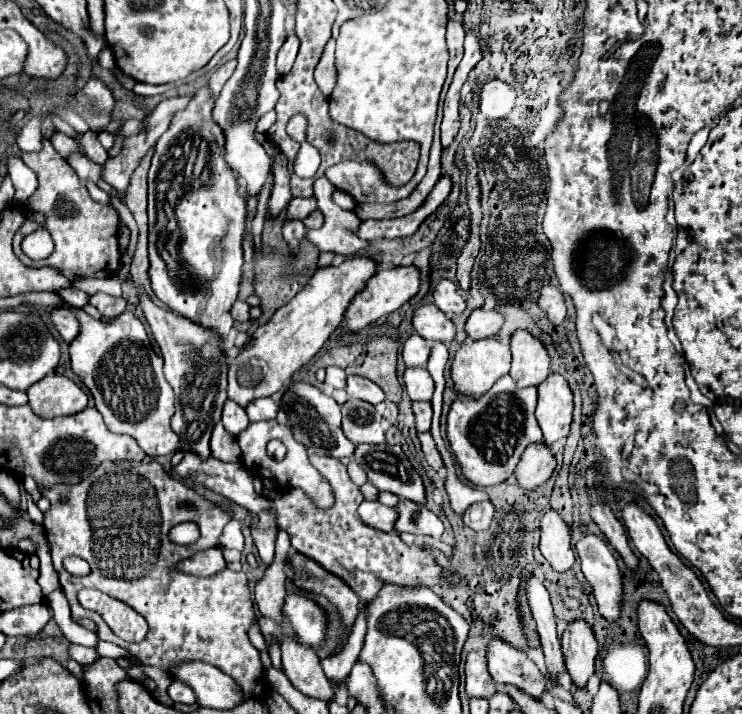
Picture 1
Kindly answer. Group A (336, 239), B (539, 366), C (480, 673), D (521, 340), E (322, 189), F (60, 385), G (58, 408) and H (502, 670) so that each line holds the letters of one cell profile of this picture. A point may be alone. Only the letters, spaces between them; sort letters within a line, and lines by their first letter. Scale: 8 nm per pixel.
A E
B D
C
F G
H

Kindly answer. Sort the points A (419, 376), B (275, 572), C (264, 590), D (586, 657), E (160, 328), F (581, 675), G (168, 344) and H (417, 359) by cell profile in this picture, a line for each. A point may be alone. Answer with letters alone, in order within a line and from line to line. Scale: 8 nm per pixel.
A
B C
D F
E G
H

